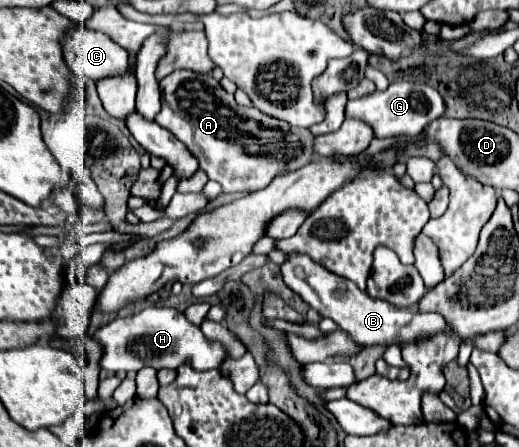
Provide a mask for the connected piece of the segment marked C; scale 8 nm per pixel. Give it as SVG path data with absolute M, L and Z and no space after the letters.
M77 27L63 39L63 57L79 77L91 81L107 77L123 77L129 73L129 53L113 43L107 35Z

